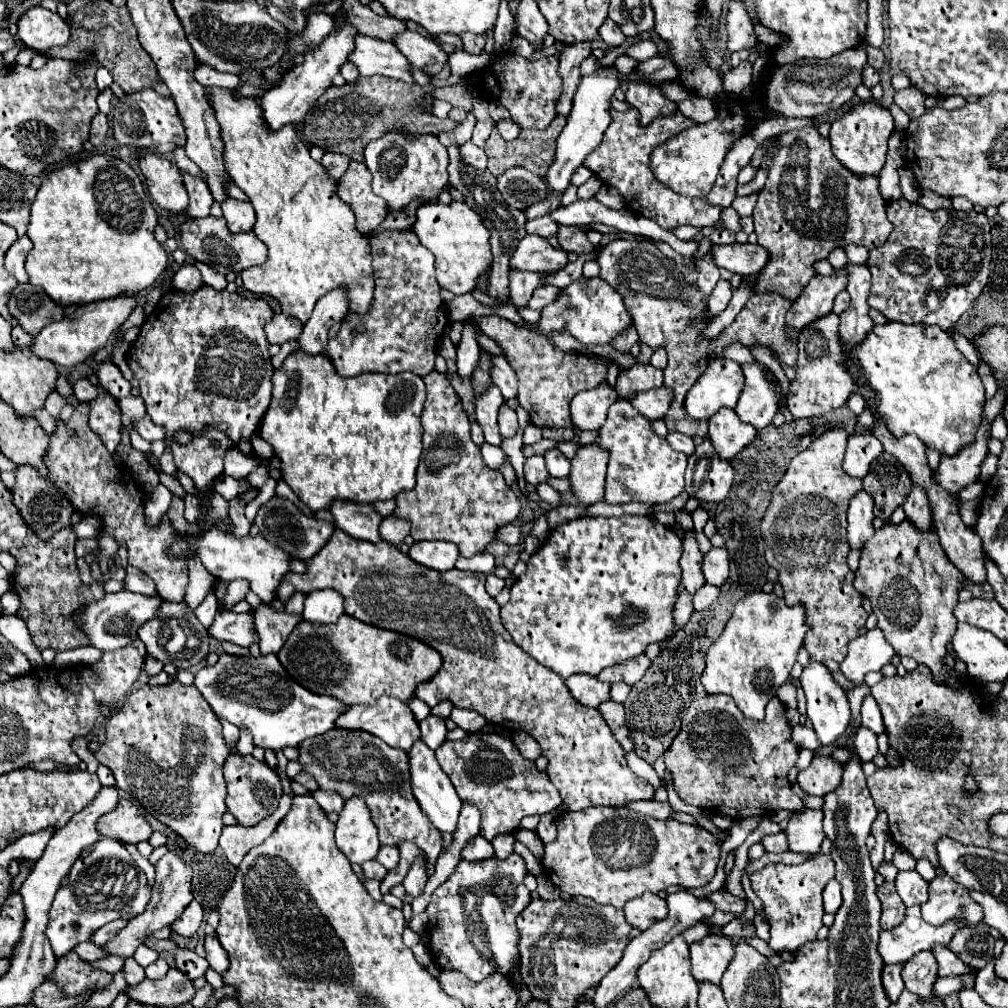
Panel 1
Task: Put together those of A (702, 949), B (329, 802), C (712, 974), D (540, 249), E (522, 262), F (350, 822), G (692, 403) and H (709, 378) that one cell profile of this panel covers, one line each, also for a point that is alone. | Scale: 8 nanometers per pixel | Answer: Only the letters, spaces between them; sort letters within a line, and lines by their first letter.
A C
B
D E
F
G H

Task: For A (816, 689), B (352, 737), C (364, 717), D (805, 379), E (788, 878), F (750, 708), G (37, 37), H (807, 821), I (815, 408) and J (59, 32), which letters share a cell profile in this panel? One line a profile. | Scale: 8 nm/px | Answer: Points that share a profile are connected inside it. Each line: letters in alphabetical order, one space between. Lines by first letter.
A
B
C
D I
E
F
G J
H

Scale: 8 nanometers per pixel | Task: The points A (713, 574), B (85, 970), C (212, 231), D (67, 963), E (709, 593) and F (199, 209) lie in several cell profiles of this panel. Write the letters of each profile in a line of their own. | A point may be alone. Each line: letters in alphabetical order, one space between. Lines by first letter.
A
B D
C
E
F

